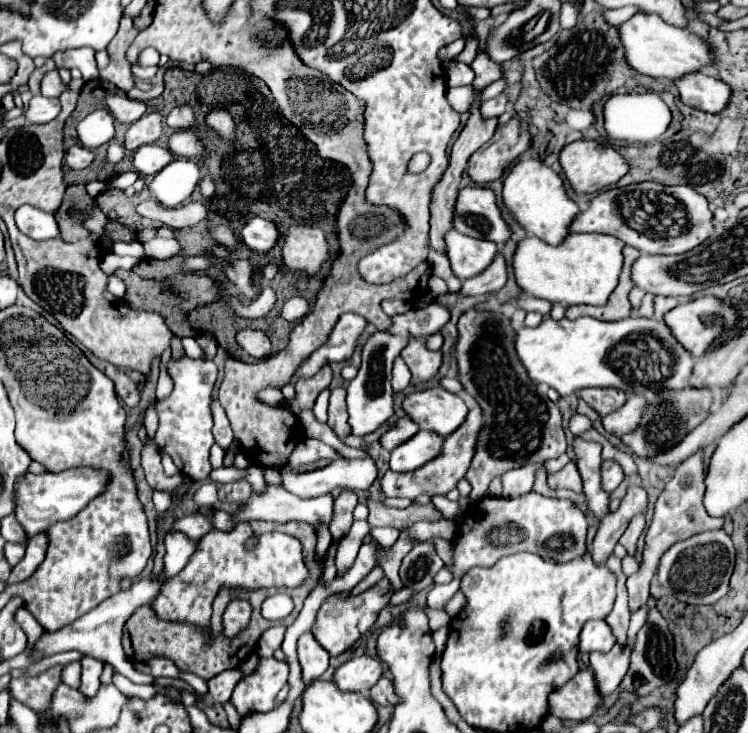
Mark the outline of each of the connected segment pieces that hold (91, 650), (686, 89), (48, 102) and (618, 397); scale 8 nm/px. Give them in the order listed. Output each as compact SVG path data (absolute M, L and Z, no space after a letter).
M150 577L146 579L138 579L136 583L132 583L130 591L120 591L118 597L112 597L112 601L104 601L102 605L98 605L96 609L92 609L90 613L86 613L84 617L76 619L74 623L62 627L60 631L54 633L46 633L38 645L36 645L36 655L38 657L48 657L60 651L70 651L76 649L82 655L90 655L102 661L108 661L110 665L114 665L114 669L138 684L152 684L154 677L142 673L137 673L136 669L132 667L132 661L126 657L126 653L122 651L120 639L122 639L122 627L128 621L128 617L134 613L134 609L138 609L140 605L150 605L150 601L158 595L160 585L154 585L154 581L150 581Z
M690 73L676 81L682 101L694 109L706 113L722 113L728 103L732 89L722 79L714 79L706 73Z
M38 95L38 99L30 101L30 107L26 111L26 119L30 123L48 123L48 121L56 119L60 109L62 109L60 101L58 99L46 99L42 95Z
M582 389L578 391L578 395L602 417L620 409L626 403L626 393L618 389Z

